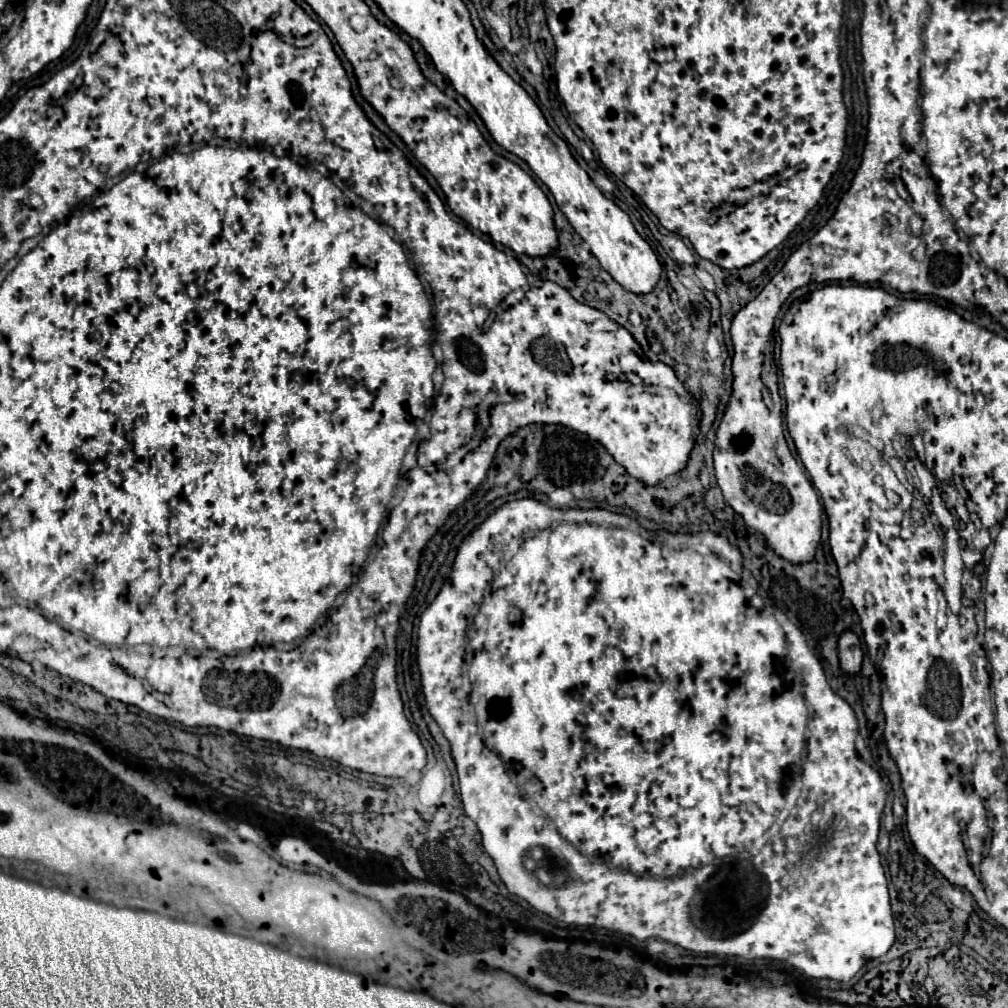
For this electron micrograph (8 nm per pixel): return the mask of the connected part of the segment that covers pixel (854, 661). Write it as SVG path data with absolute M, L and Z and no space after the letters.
M844 632L838 642L838 656L840 656L840 668L844 674L854 676L861 671L862 644L854 632Z

